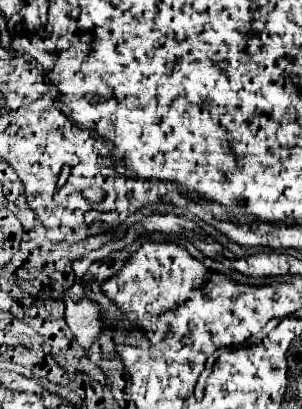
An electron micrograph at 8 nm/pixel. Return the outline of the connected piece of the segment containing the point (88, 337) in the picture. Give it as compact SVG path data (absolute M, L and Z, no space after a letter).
M81 278L65 294L65 320L75 334L77 342L83 348L89 348L95 340L101 322L99 322L99 304L87 300L81 292Z

